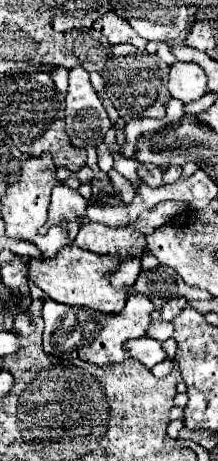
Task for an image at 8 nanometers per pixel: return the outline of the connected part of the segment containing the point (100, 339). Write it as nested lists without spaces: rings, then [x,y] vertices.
[[[132,295],[126,301],[126,307],[118,315],[102,315],[98,311],[90,311],[84,307],[70,307],[48,299],[42,309],[44,317],[44,335],[42,347],[46,355],[54,355],[60,359],[82,359],[94,365],[110,365],[122,359],[128,359],[122,343],[126,339],[138,339],[146,335],[144,331],[150,325],[150,313],[154,305],[146,299],[146,295]]]

